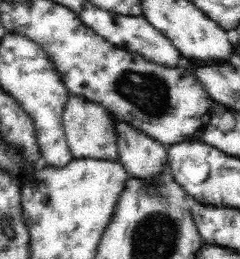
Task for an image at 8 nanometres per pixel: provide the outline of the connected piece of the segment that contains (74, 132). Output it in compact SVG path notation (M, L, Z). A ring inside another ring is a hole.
M70 95L63 113L63 126L68 147L73 153L73 159L119 161L115 120L97 103L88 101L84 96Z

